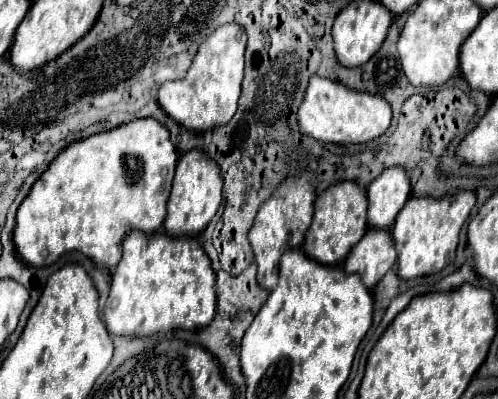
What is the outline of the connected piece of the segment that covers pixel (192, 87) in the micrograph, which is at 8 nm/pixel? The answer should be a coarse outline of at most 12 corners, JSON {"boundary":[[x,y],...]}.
{"boundary":[[226,23],[198,47],[160,107],[196,133],[234,117],[246,33]]}

